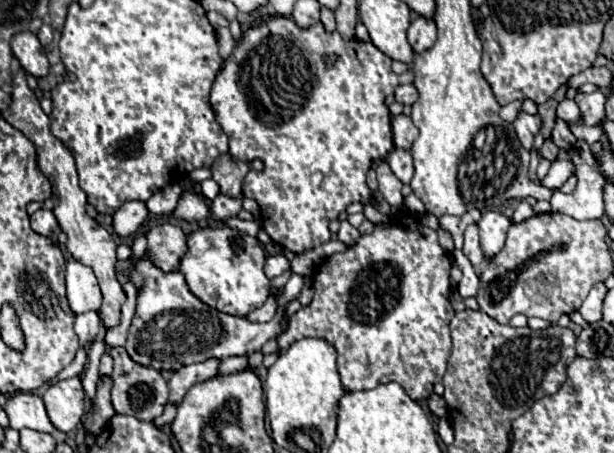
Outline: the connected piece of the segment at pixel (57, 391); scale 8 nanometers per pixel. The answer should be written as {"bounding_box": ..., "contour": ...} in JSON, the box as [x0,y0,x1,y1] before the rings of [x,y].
{"bounding_box":[43,377,85,433],"contour":[[[71,377],[47,387],[43,401],[51,423],[63,433],[73,431],[85,411],[85,391],[79,377]]]}

